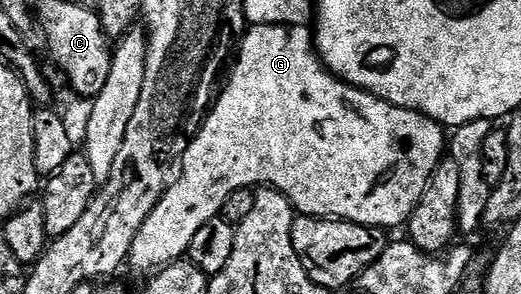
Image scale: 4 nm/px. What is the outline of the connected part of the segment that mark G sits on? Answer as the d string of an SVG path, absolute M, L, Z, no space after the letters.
M259 24L251 27L240 41L240 47L237 49L233 64L234 69L230 72L230 81L227 82L223 92L221 89L217 93L206 119L202 122L202 127L198 129L198 133L190 141L188 150L181 158L176 179L160 198L160 202L156 202L156 206L152 210L152 214L148 214L144 226L140 226L140 230L130 247L129 267L132 266L138 272L150 274L155 270L167 268L169 264L181 261L189 253L192 238L196 238L200 226L204 226L208 221L215 219L221 213L224 202L228 202L231 194L241 188L254 190L259 186L272 187L278 192L284 193L290 199L290 203L293 204L295 213L303 216L351 220L354 224L362 224L366 228L381 228L383 230L398 228L401 224L403 227L409 221L412 213L418 209L418 203L421 202L426 187L430 185L430 180L434 177L438 163L444 158L445 152L442 151L446 148L446 140L448 144L448 136L447 133L446 136L442 133L445 132L443 125L439 124L437 120L433 120L432 117L424 115L423 112L414 112L410 108L401 108L396 104L390 104L388 101L366 92L363 88L353 88L351 84L345 84L338 77L333 76L318 56L311 29L300 24L289 24L288 26Z

